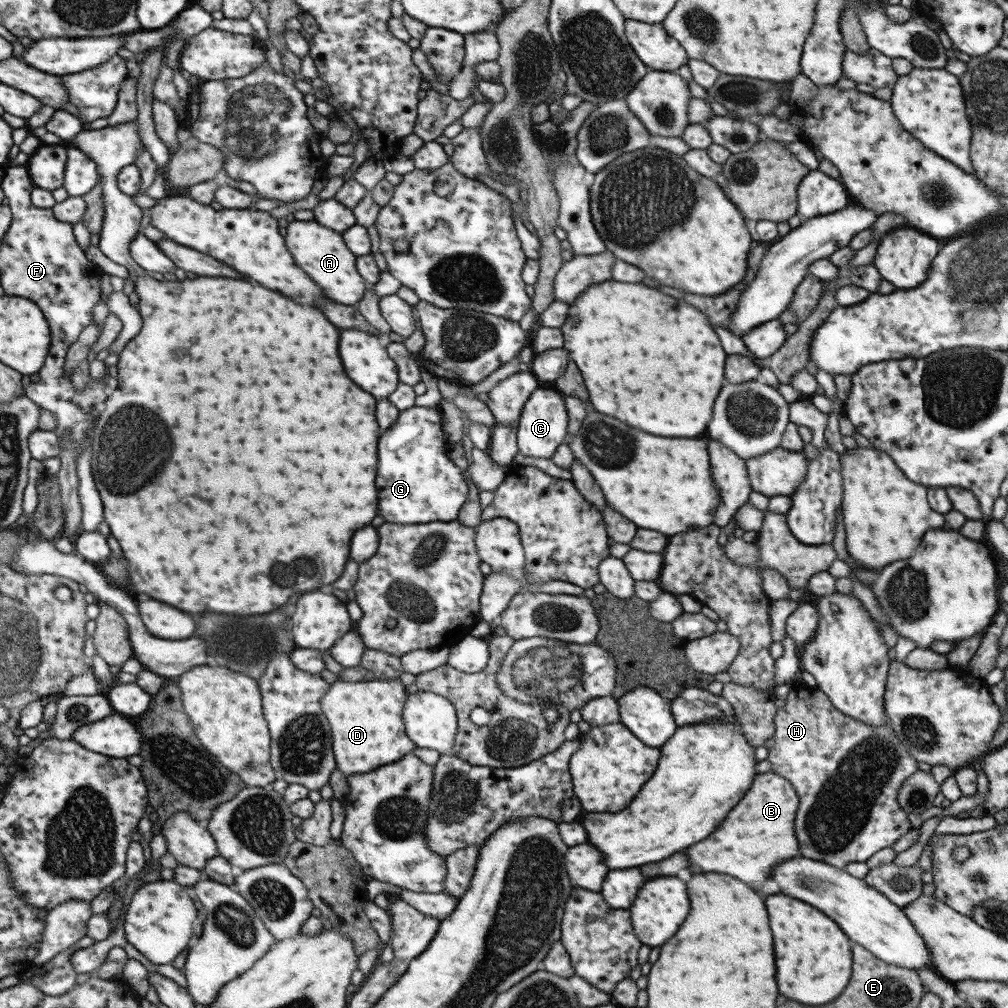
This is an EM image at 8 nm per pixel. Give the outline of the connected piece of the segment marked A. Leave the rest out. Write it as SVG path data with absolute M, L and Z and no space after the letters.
M294 219L289 222L286 230L286 237L283 242L288 247L298 266L306 270L306 274L324 290L324 294L338 304L346 306L355 305L362 300L367 282L357 271L355 260L357 256L346 246L340 233L330 230L322 223L314 219L309 221L300 221Z

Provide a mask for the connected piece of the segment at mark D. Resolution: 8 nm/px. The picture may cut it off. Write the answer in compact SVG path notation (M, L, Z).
M400 678L376 679L366 682L334 682L322 698L322 710L332 726L334 756L338 770L344 774L364 774L378 766L390 764L412 752L416 746L406 736L402 710L407 690Z

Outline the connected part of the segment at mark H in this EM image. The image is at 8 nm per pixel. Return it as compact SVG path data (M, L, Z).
M794 685L785 700L786 704L784 704L784 707L778 708L774 720L775 733L769 745L767 760L772 763L772 772L782 775L787 781L790 781L799 796L796 836L798 836L798 844L800 844L800 854L806 856L806 858L812 858L812 860L826 862L826 864L839 869L845 869L846 865L850 863L865 863L876 852L892 846L911 829L908 813L898 804L897 796L902 783L918 770L918 761L909 753L908 746L906 746L904 740L888 724L886 726L872 727L864 724L864 722L858 722L858 720L854 720L854 718L850 718L846 714L842 714L840 710L836 710L837 708L832 704L830 698L817 687Z

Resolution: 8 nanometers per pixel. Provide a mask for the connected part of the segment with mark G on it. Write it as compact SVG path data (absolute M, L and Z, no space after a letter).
M414 405L408 410L400 411L399 417L386 434L382 434L378 442L378 514L386 522L396 524L418 524L425 522L450 522L458 518L459 510L469 495L470 481L465 471L462 471L448 457L450 443L445 437L442 417L439 407L422 407Z

